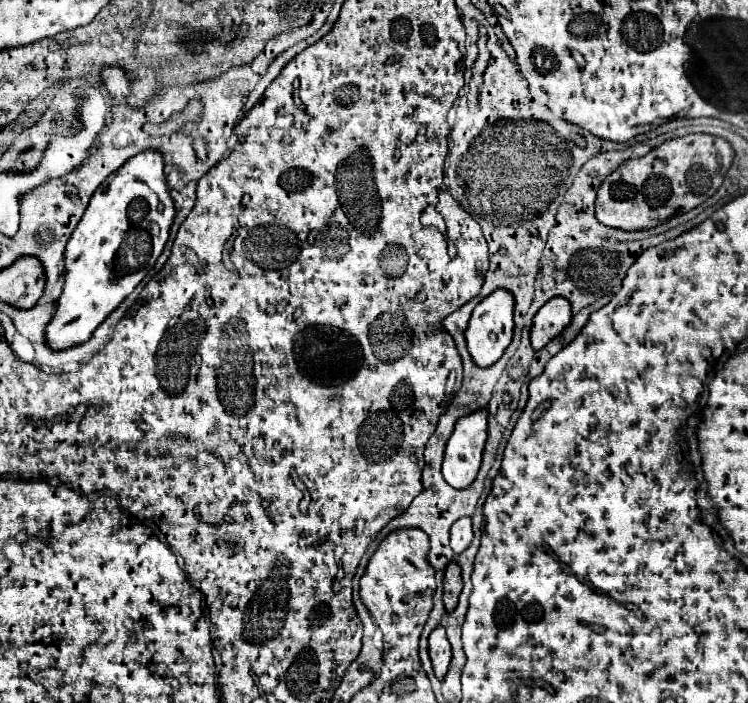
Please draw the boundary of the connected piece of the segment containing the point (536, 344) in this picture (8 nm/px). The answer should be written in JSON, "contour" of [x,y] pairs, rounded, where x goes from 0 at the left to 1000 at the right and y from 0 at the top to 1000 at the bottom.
{"contour":[[[739,422],[734,431],[729,431],[718,448],[713,451],[710,465],[710,491],[713,496],[729,494],[739,479],[745,479],[761,459],[763,459],[763,434],[753,422]]]}

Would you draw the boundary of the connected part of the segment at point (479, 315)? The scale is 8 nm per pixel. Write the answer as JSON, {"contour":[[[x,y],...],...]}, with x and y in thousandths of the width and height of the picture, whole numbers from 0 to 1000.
{"contour":[[[662,411],[656,420],[651,420],[632,440],[627,465],[622,471],[622,482],[624,482],[624,496],[638,519],[643,519],[643,522],[659,519],[672,505],[678,491],[683,488],[683,482],[686,482],[686,440],[689,440],[689,425],[686,425],[683,414],[678,414],[678,411]]]}

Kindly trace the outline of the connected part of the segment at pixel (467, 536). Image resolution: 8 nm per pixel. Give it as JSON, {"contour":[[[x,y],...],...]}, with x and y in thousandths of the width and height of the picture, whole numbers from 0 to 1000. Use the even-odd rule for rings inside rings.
{"contour":[[[616,735],[606,744],[603,750],[603,781],[608,787],[616,787],[627,778],[632,767],[632,755],[630,755],[630,738],[627,735]]]}

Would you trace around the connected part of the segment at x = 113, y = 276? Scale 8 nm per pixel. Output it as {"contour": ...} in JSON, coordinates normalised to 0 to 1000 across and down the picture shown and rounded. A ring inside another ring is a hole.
{"contour":[[[207,212],[189,215],[132,263],[87,354],[87,408],[82,422],[76,425],[74,451],[68,454],[63,468],[66,494],[87,496],[106,491],[122,479],[122,474],[138,459],[138,454],[186,405],[186,400],[207,377],[226,340],[226,326],[234,306],[237,294],[226,275],[221,226]]]}

